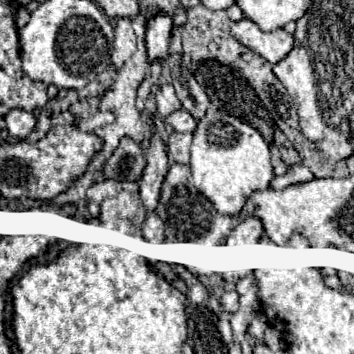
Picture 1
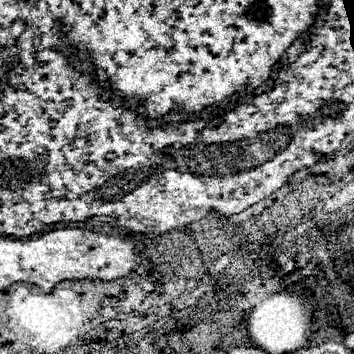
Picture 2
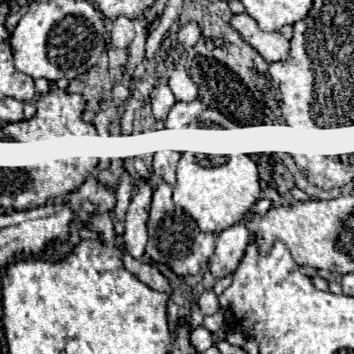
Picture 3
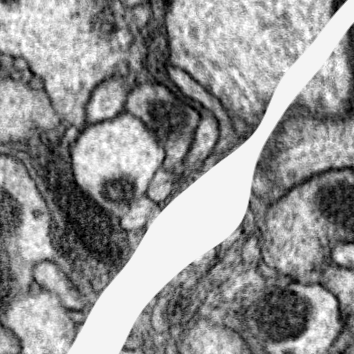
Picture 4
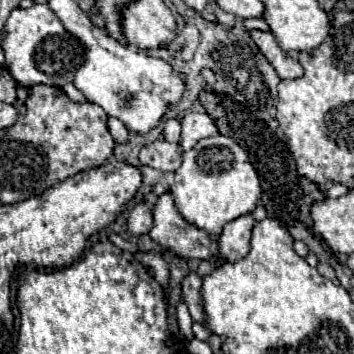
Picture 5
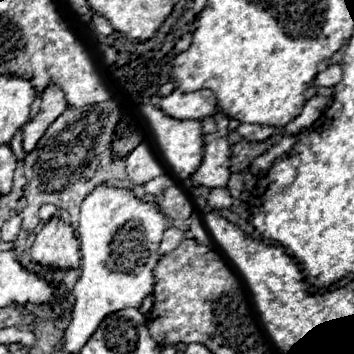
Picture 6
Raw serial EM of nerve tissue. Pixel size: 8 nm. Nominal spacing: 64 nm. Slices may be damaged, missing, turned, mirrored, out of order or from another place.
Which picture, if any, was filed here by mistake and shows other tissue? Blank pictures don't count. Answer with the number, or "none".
2

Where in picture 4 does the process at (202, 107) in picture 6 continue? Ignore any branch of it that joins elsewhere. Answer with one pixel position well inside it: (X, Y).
(105, 101)

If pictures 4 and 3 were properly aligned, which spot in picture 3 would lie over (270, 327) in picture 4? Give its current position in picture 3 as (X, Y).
(75, 28)

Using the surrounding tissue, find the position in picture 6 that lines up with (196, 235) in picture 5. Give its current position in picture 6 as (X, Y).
(206, 146)

